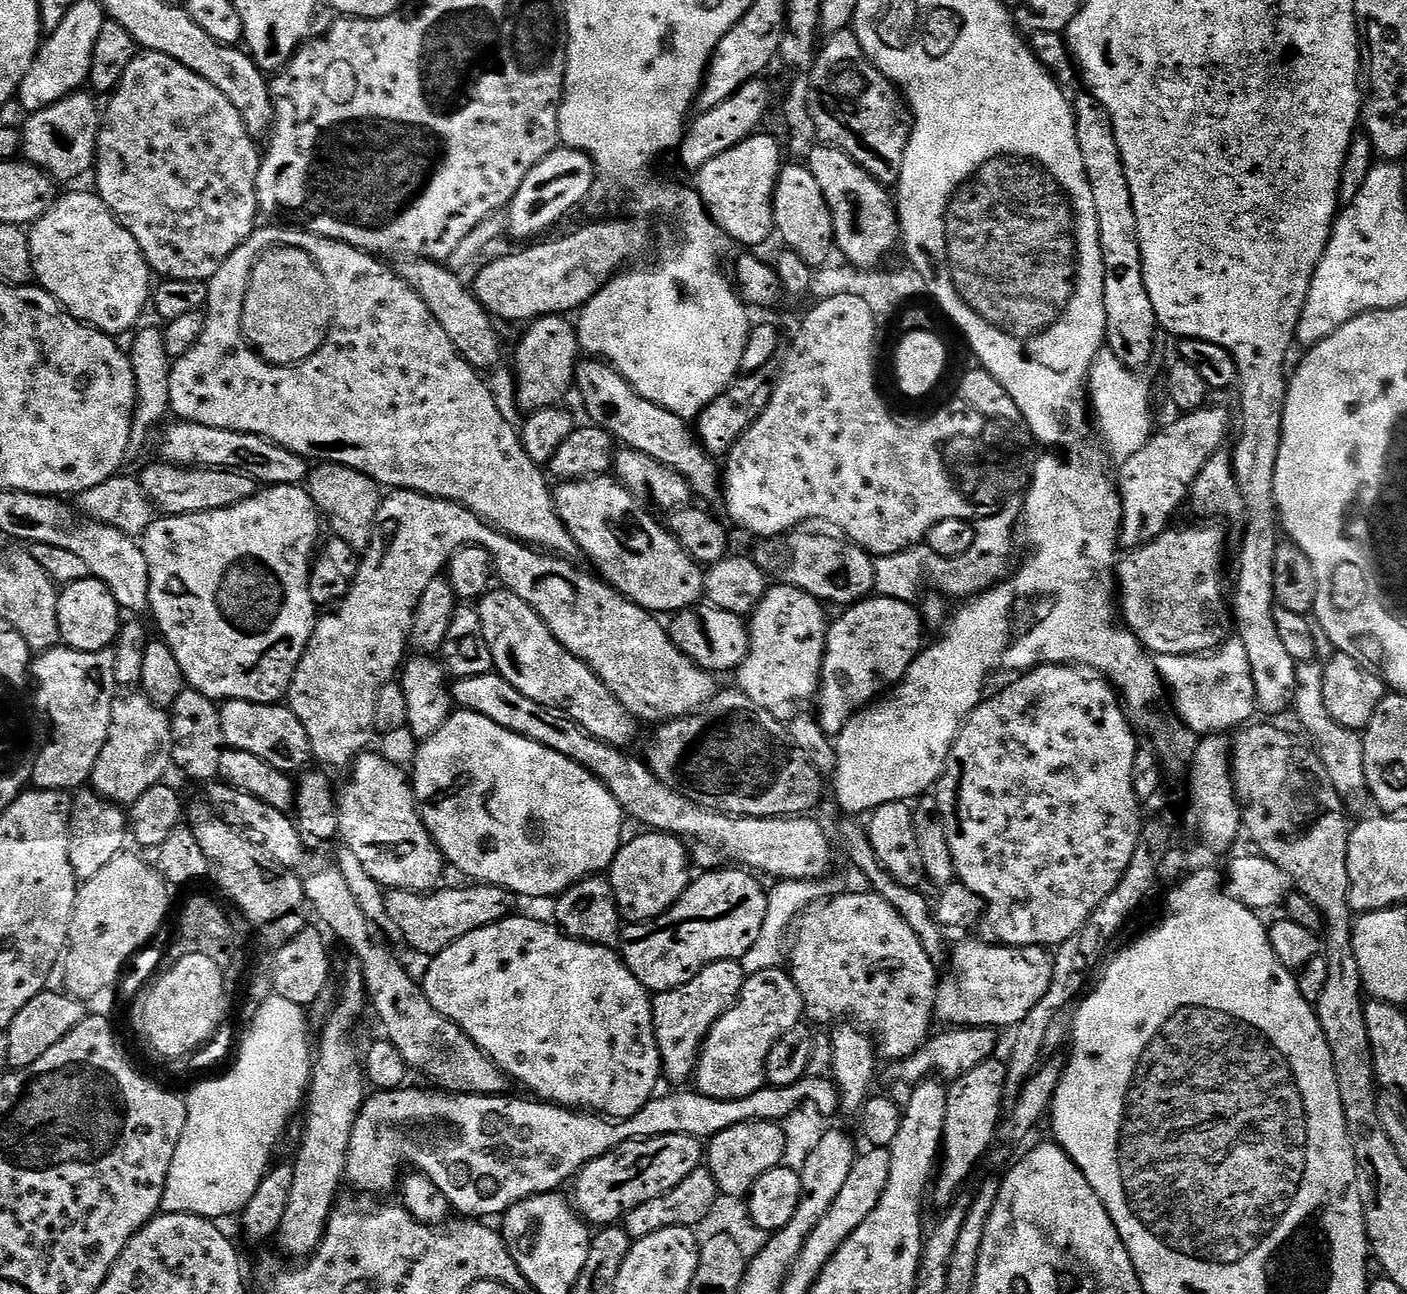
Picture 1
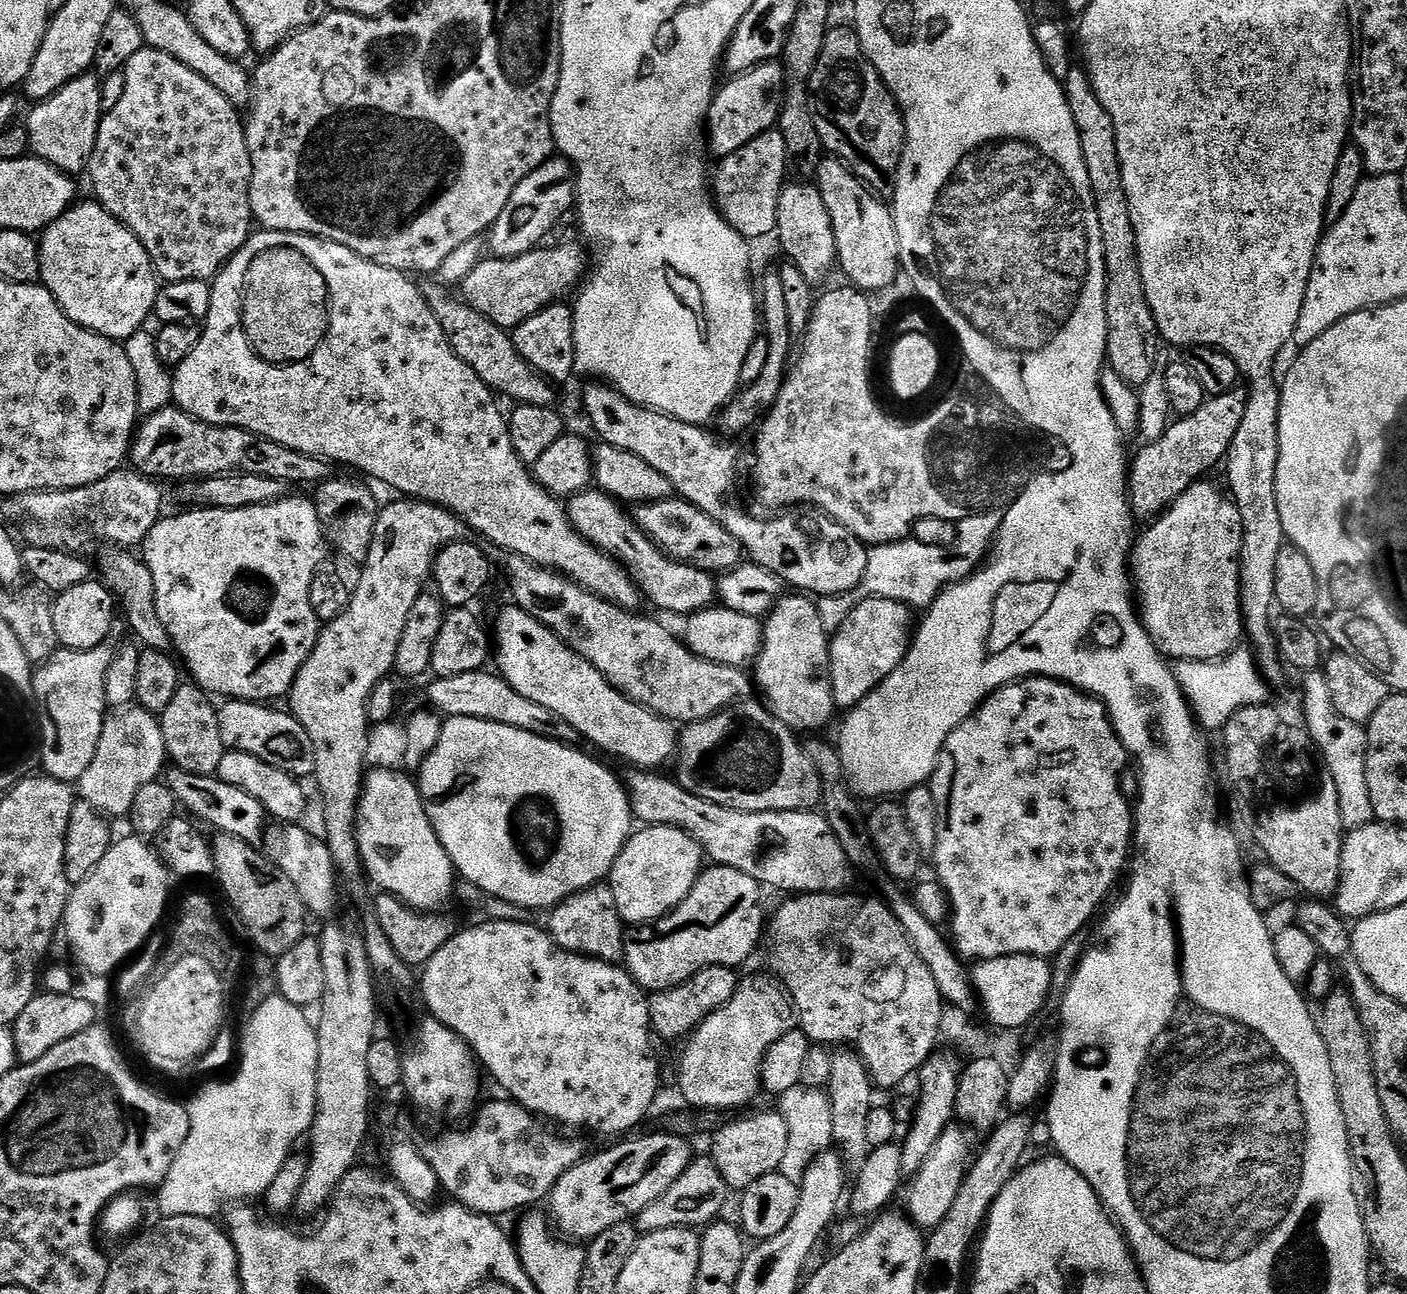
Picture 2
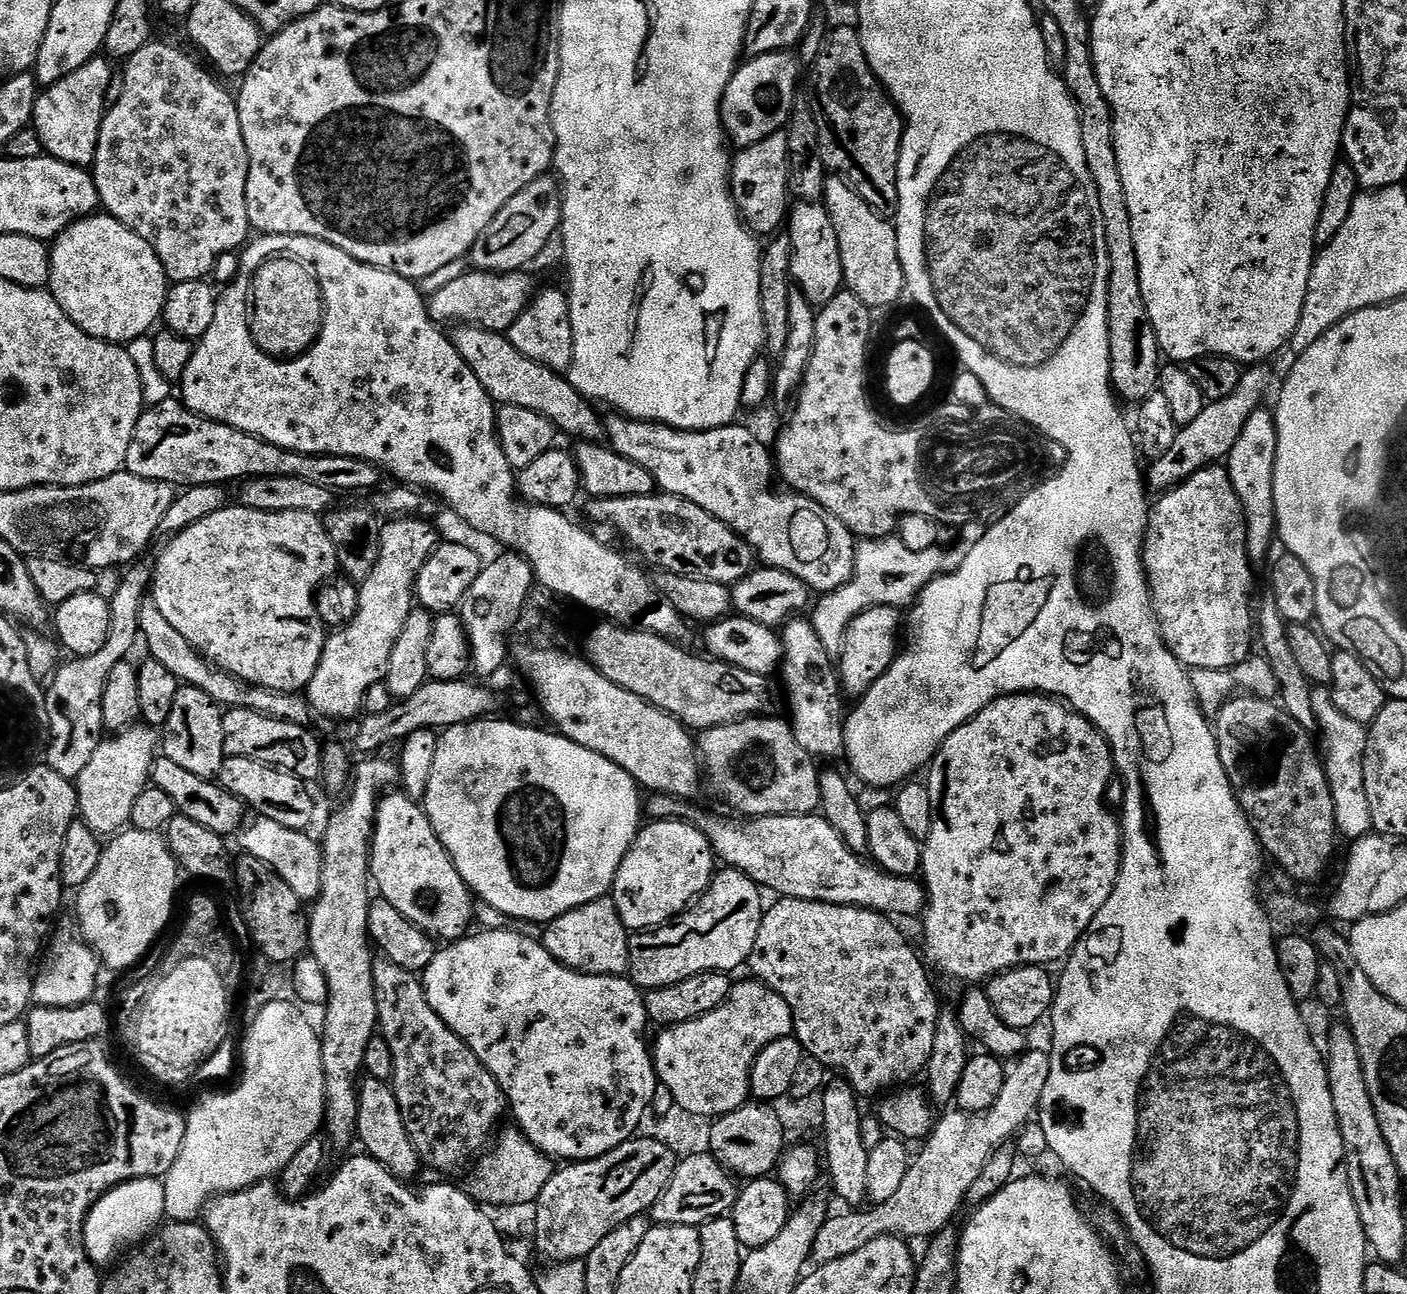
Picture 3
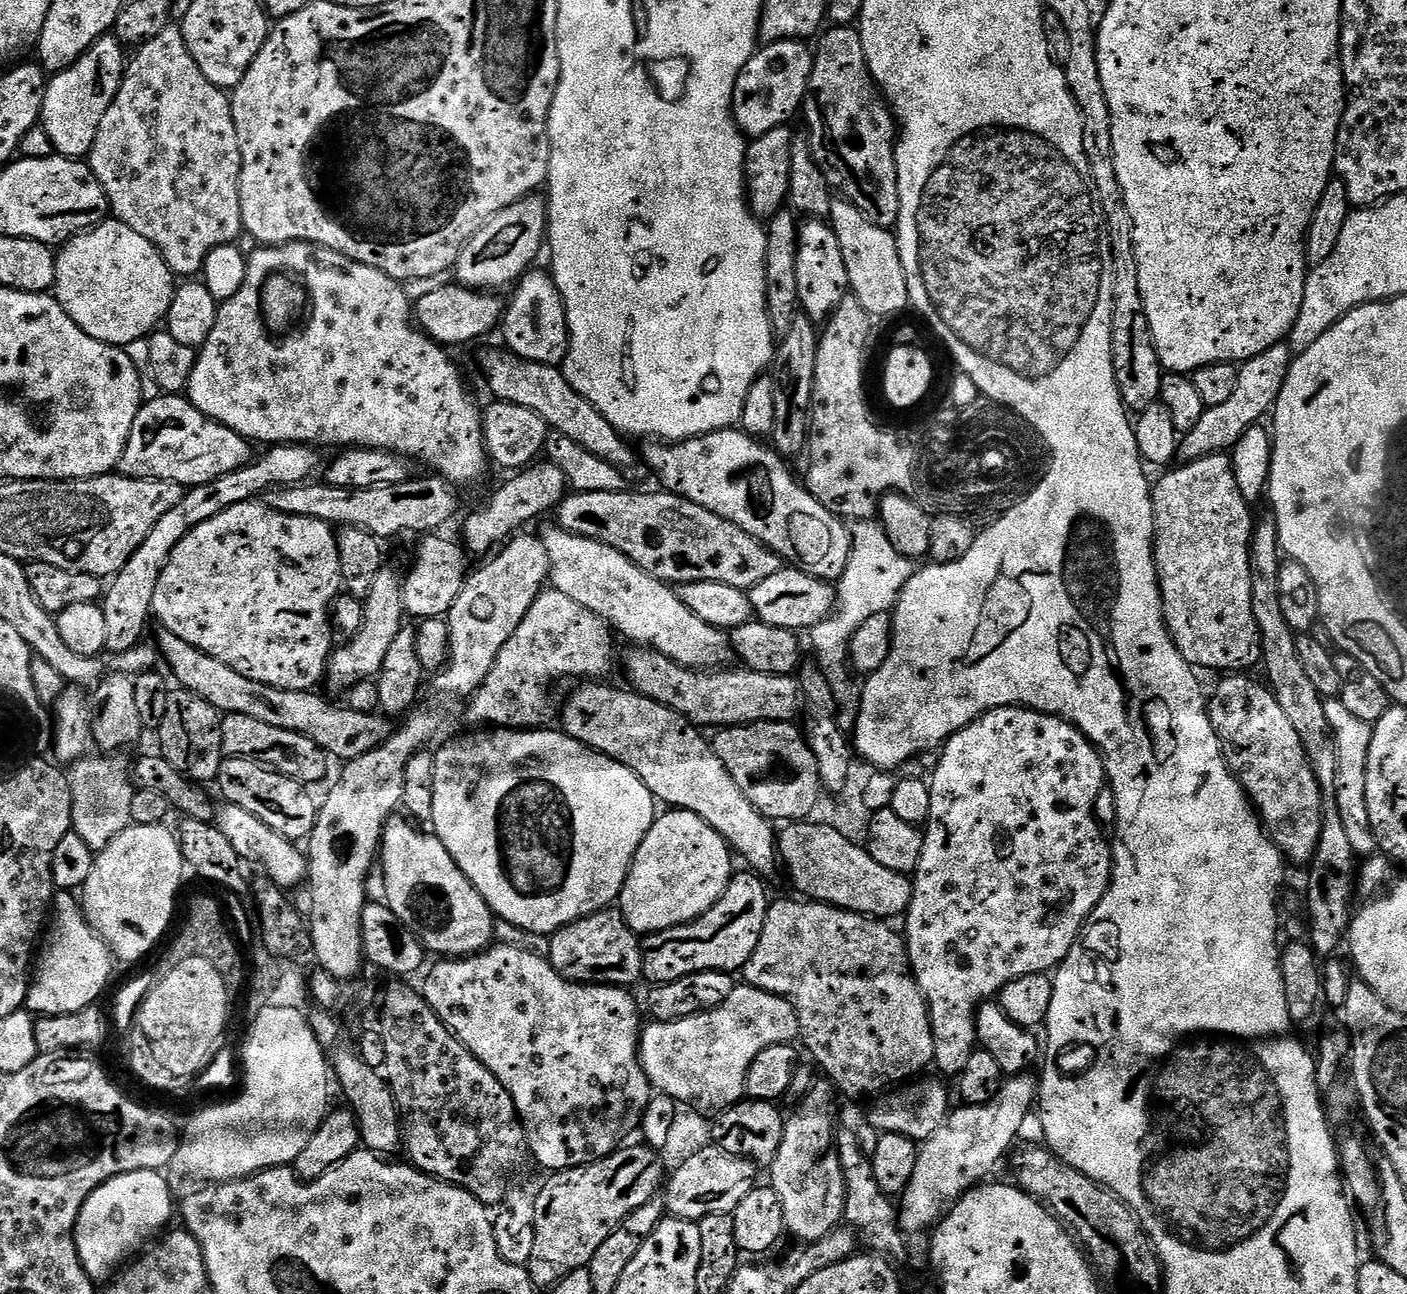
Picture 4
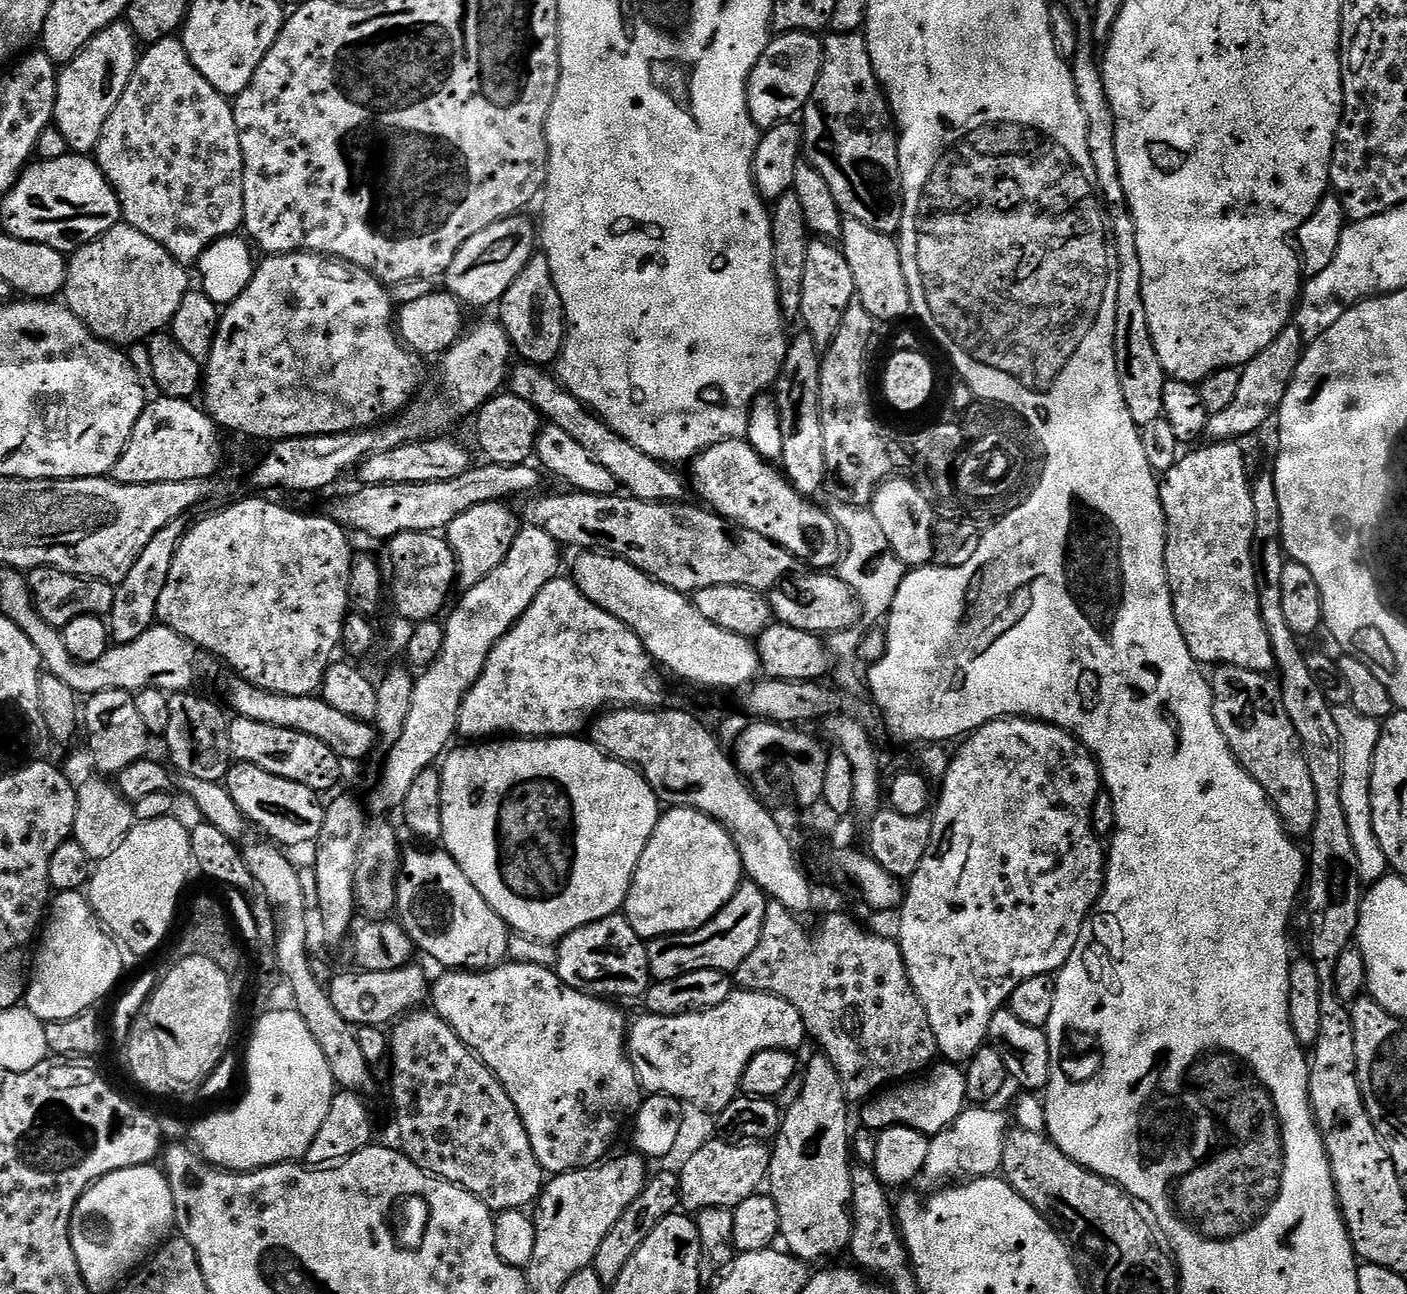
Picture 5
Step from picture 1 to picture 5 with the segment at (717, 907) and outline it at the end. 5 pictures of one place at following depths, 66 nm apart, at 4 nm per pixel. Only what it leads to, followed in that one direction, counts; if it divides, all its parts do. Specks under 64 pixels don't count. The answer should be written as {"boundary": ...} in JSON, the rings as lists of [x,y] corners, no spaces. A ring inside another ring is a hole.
{"boundary":[[[741,883],[740,889],[722,906],[722,910],[706,926],[692,932],[683,932],[677,936],[660,936],[647,941],[648,961],[653,981],[682,978],[694,970],[718,970],[729,974],[758,946],[762,926],[766,922],[766,906],[770,903],[767,896],[757,884]]]}

